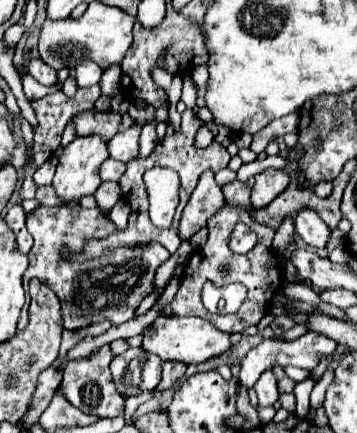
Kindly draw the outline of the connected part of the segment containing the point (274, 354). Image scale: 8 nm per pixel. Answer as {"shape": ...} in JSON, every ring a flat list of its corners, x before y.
{"shape":[[313,330,305,332,303,336,299,336,297,340,277,340,277,338,265,338,259,346,255,346,241,362,241,374,239,374,239,382,245,386,245,388,253,388,253,384,257,382,259,374,263,374,267,368,273,368,273,366,299,366,299,368,307,368,307,370,313,370,323,358,331,356,335,352,337,344,335,340,323,336,323,334,315,334]]}

